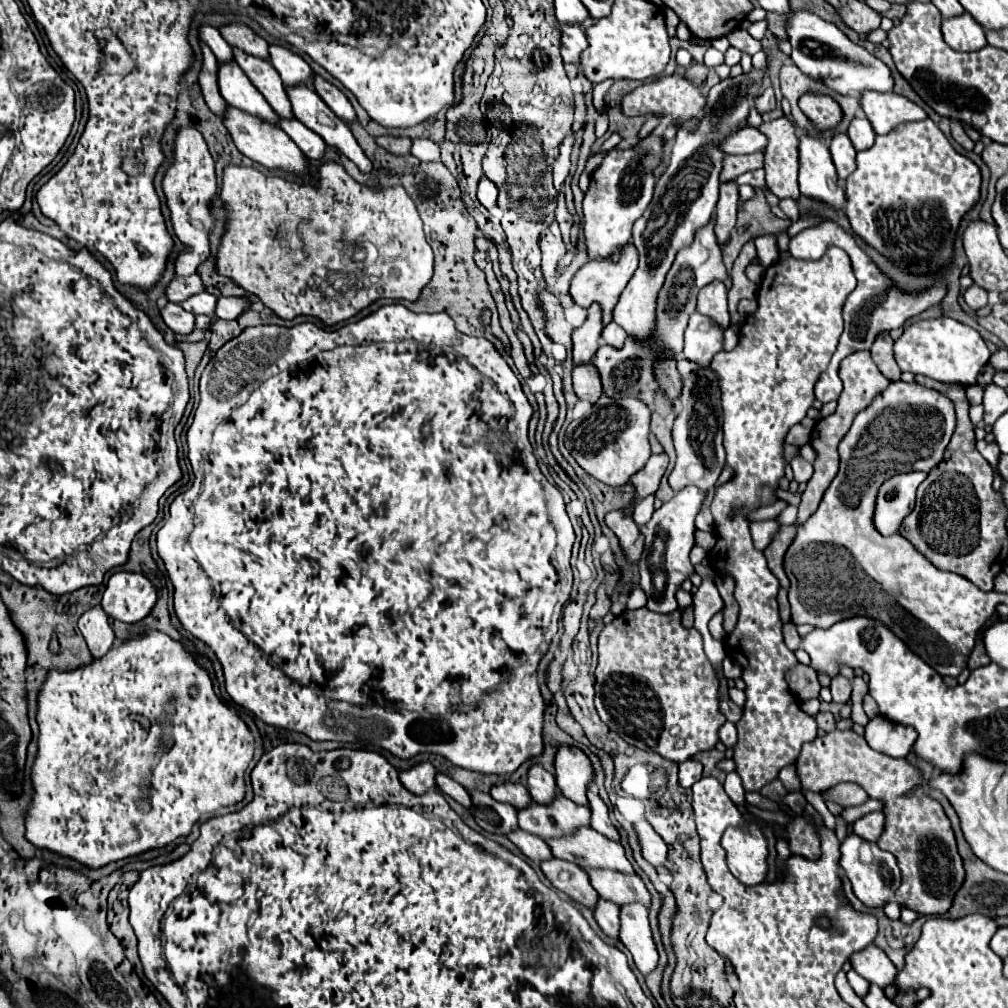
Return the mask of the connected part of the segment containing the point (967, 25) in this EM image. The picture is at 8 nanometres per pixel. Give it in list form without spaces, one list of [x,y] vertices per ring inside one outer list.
[[[970,13],[944,19],[942,35],[954,51],[978,51],[986,45],[984,29],[976,23],[976,19]]]

